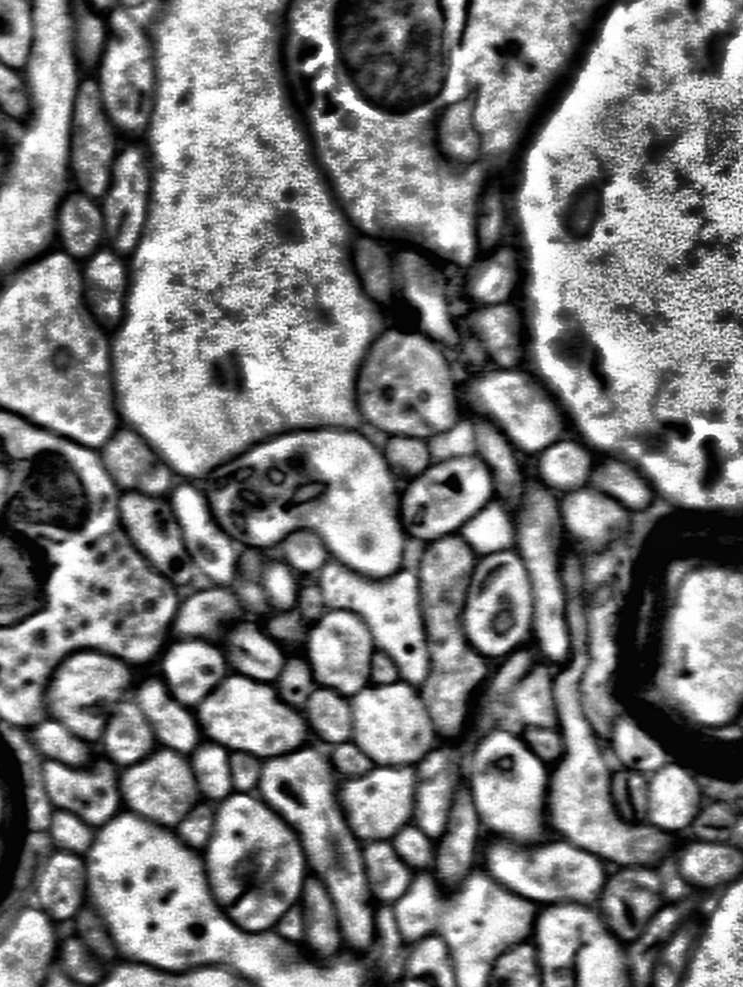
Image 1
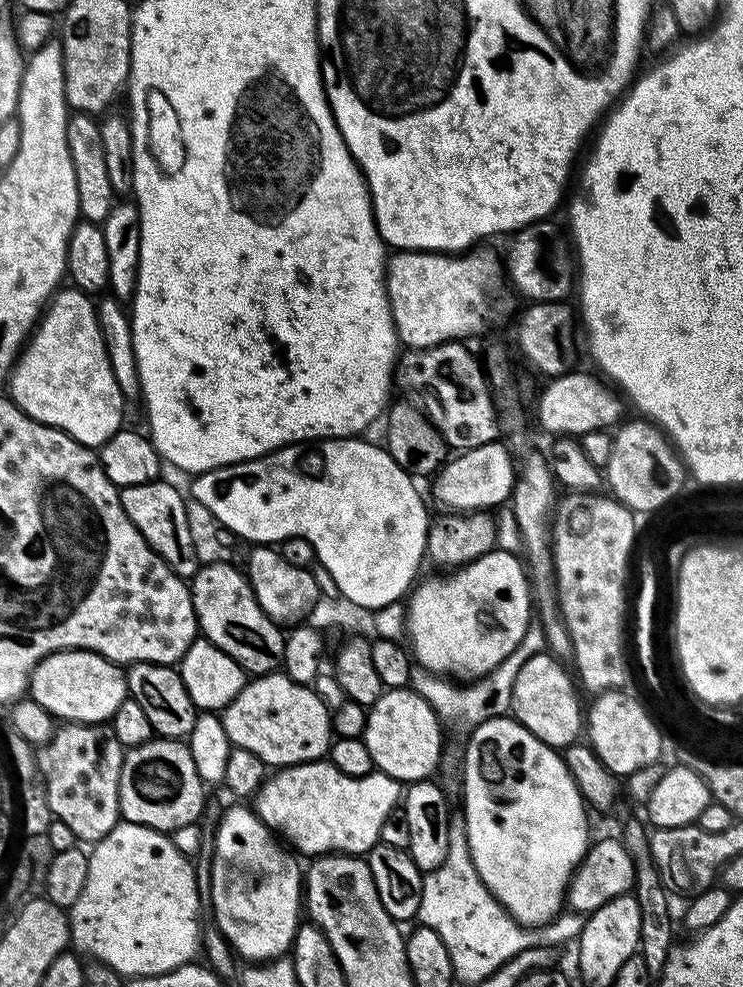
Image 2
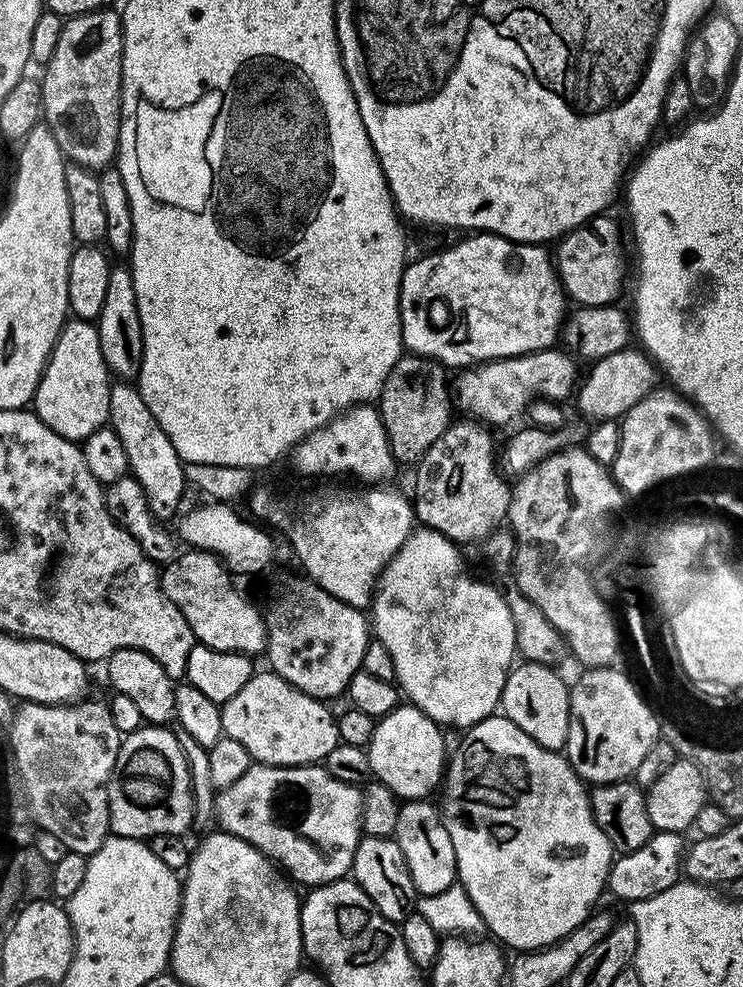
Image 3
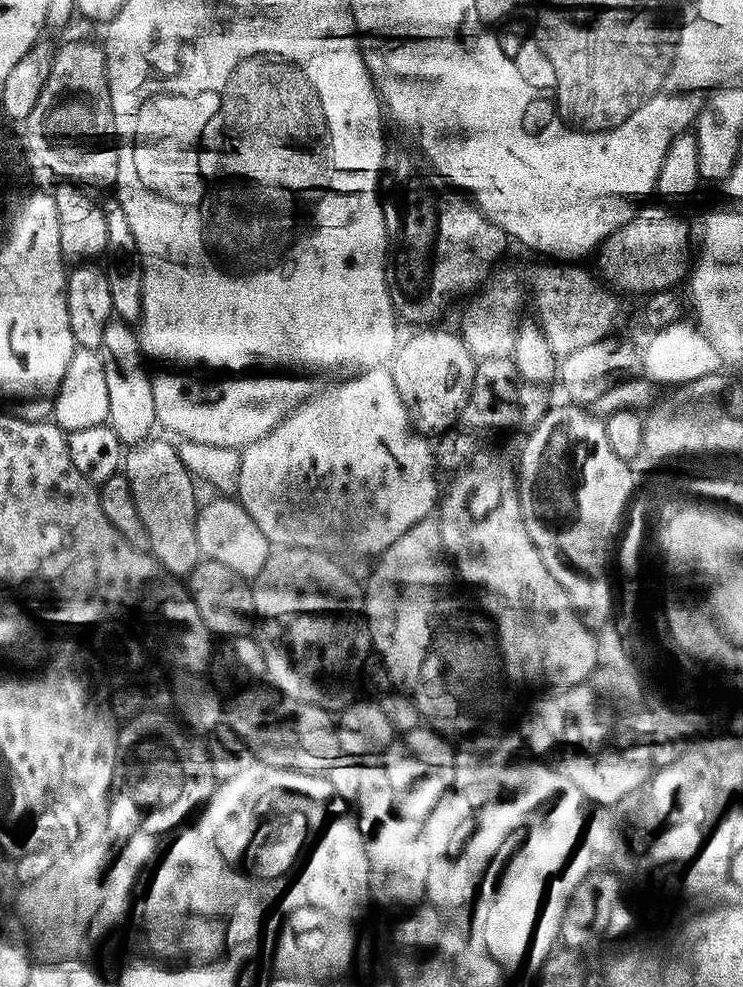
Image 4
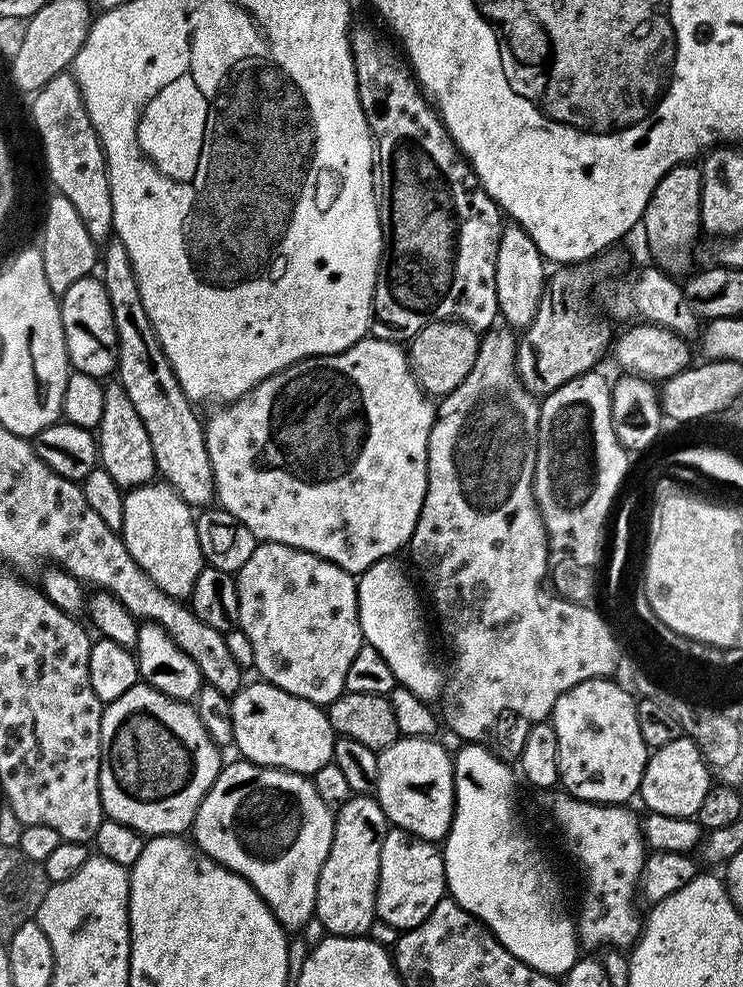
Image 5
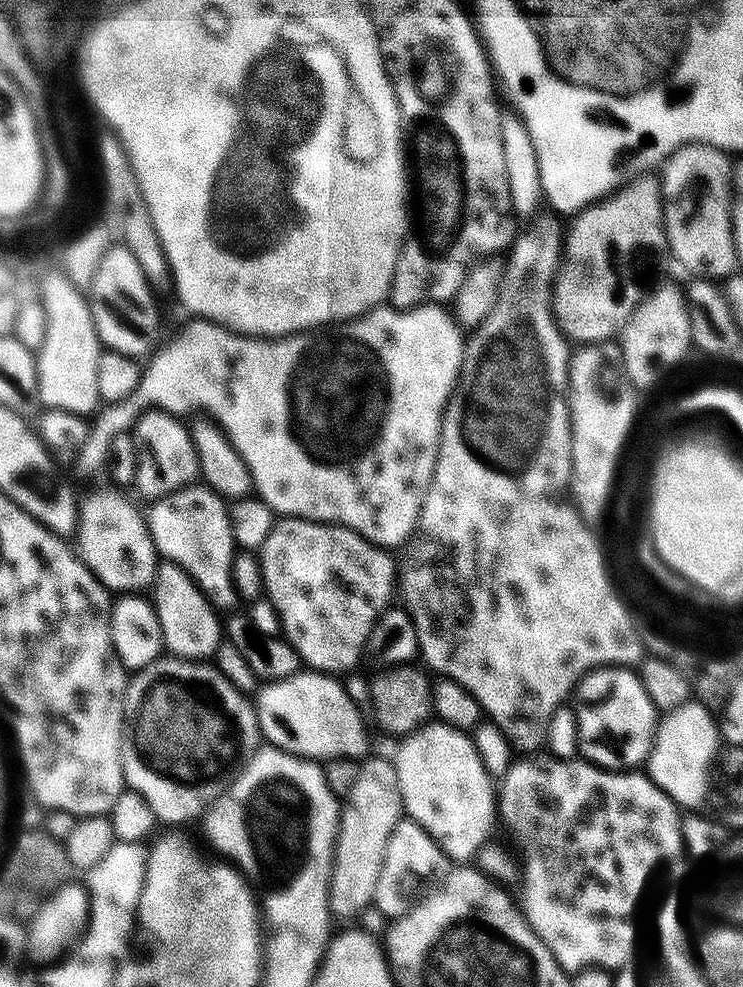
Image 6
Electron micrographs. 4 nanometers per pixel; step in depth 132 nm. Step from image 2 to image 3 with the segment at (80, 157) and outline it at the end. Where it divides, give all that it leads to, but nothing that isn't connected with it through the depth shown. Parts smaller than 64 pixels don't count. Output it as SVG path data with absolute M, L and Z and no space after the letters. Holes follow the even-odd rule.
M71 162L65 163L64 173L66 174L66 198L70 198L70 226L72 227L73 241L80 240L84 245L73 247L70 258L70 270L68 271L68 311L77 320L91 320L95 322L102 314L102 302L106 298L106 289L110 283L113 261L108 261L109 253L103 247L95 248L96 243L101 243L106 234L106 209L102 206L102 197L98 191L98 175L91 168L84 168L80 164Z

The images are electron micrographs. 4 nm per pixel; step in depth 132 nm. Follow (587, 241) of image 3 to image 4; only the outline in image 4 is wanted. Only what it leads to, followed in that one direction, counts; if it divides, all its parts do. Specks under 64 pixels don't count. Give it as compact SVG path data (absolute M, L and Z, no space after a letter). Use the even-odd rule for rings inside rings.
M640 206L626 223L618 226L618 230L608 233L607 238L600 241L595 256L595 271L605 285L621 293L666 292L675 289L675 284L679 280L681 283L690 271L690 261L694 256L694 232L688 229L682 217L664 208Z

